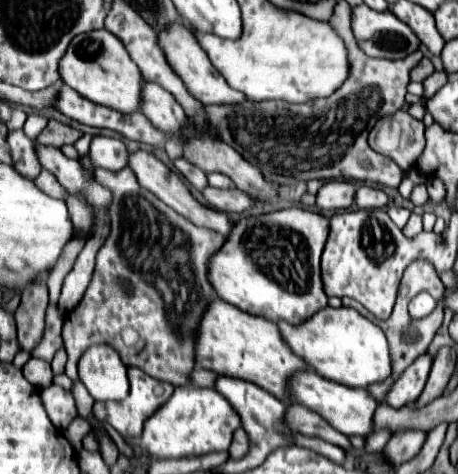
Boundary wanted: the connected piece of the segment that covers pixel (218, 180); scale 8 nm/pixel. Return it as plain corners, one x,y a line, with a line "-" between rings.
210,173
208,175
208,183
212,187
218,187
218,189
234,189
234,183
226,175
222,175
222,173

